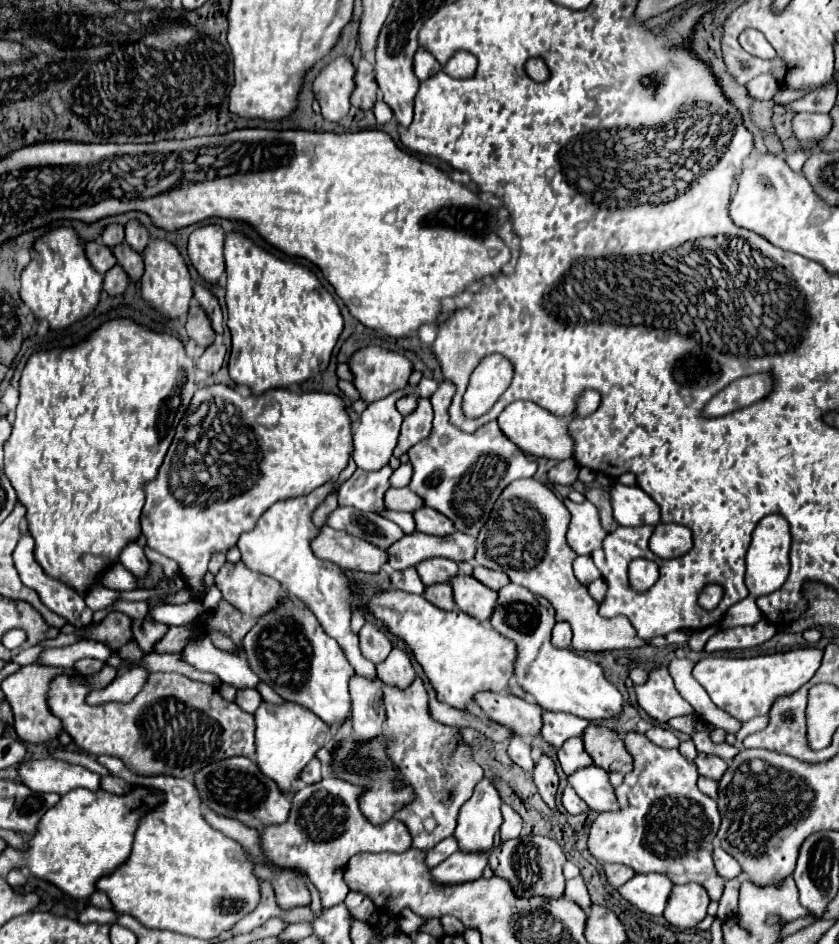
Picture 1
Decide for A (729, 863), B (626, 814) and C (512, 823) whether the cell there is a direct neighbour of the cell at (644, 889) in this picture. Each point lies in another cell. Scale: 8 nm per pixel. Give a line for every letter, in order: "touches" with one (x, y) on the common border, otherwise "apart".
A: apart
B: touches (657, 872)
C: apart

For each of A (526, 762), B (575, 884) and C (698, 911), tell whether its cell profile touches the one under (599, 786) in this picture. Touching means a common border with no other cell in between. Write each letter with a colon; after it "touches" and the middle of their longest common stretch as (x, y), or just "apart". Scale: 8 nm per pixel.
A: apart
B: apart
C: apart

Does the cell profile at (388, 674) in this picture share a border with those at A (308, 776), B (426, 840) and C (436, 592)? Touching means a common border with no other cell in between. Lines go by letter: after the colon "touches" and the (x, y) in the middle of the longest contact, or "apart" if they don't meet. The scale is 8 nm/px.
A: apart
B: touches (401, 688)
C: apart

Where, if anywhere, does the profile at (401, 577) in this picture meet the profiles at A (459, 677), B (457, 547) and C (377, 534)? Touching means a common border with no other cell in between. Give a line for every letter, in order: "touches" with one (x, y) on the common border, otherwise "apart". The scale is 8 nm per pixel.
A: touches (407, 591)
B: touches (402, 569)
C: apart

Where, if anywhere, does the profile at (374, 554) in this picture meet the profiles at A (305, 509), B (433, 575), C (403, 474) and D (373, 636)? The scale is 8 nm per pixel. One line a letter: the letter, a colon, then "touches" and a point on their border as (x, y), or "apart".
A: touches (320, 557)
B: apart
C: apart
D: apart

